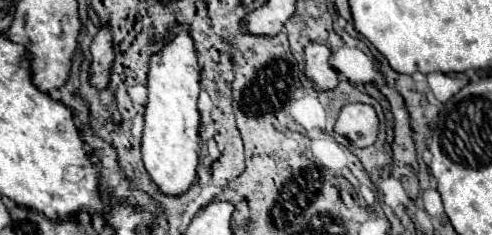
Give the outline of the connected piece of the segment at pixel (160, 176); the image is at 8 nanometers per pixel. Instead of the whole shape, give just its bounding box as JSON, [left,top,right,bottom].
[142,25,200,197]

